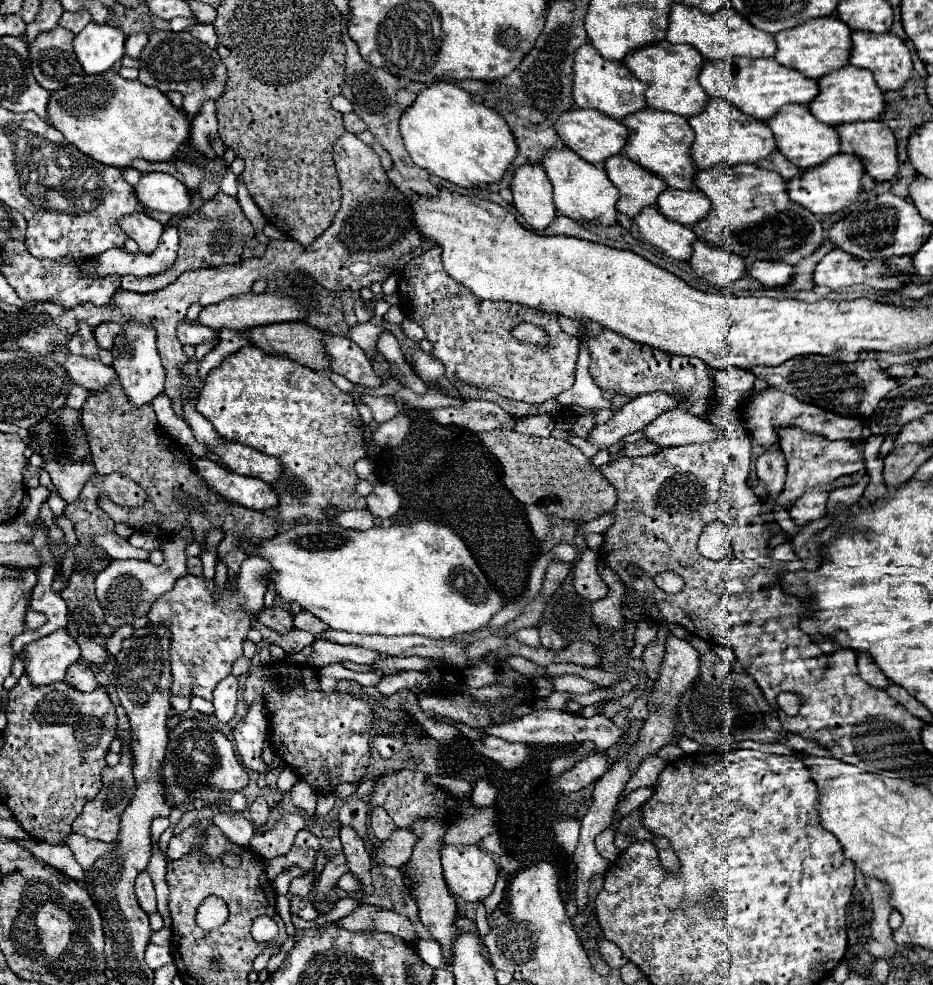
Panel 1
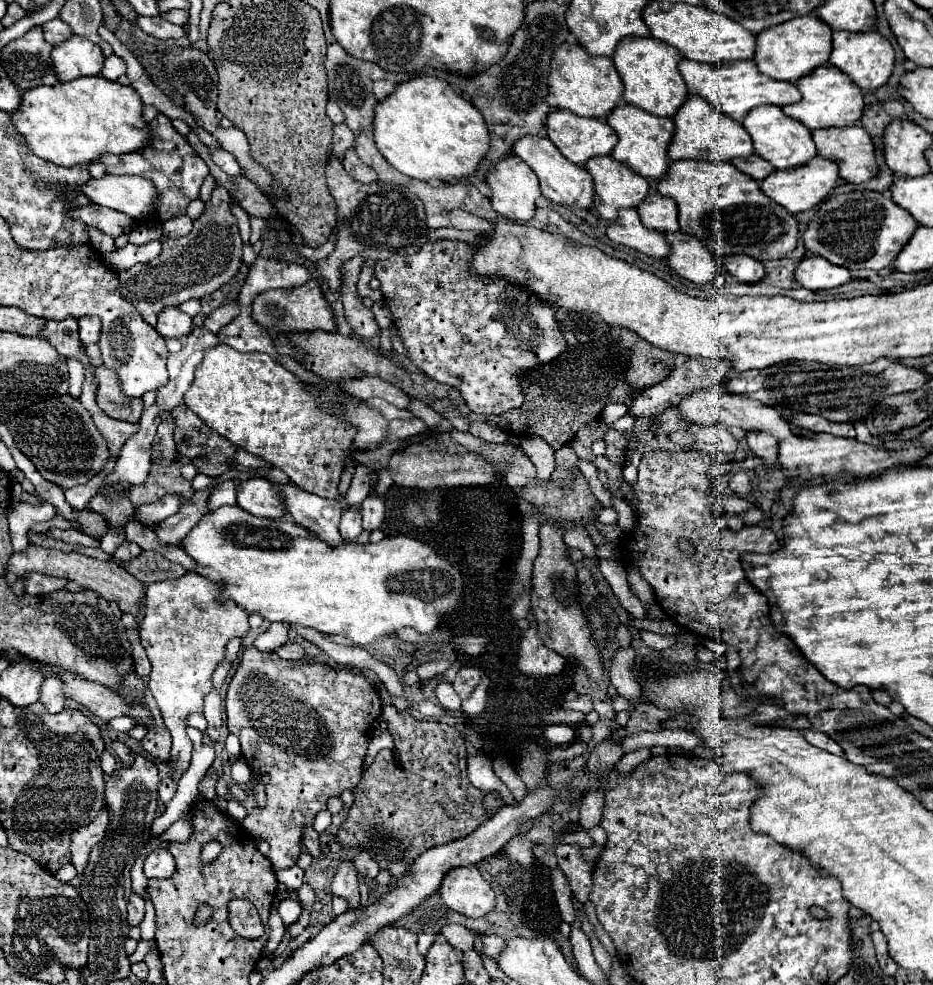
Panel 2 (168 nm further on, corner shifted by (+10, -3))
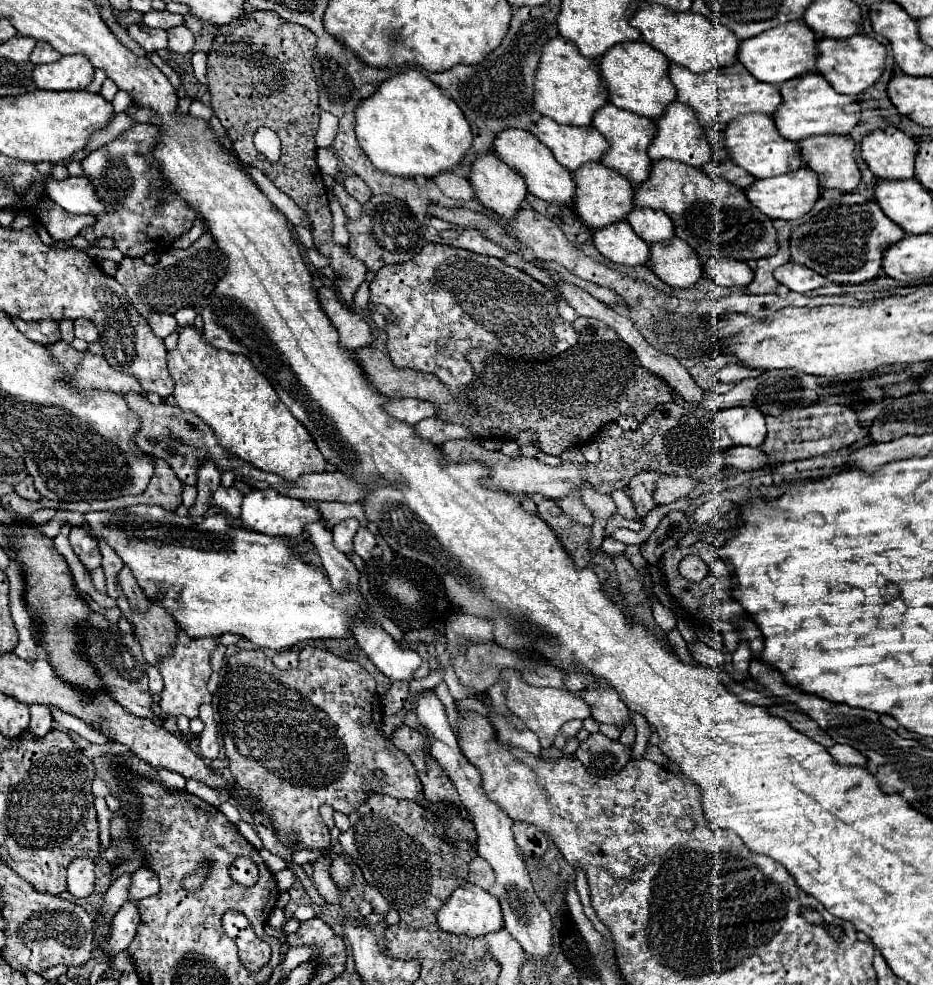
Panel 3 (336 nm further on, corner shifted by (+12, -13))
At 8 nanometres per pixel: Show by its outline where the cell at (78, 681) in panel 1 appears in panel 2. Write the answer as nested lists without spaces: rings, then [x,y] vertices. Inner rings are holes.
[[[49,677],[41,685],[39,701],[49,713],[59,713],[65,707],[65,697],[61,695],[61,681],[55,677]]]

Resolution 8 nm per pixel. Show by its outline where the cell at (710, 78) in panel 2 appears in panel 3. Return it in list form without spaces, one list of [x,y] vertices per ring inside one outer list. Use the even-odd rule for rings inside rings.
[[[675,63],[669,65],[669,77],[673,85],[677,87],[677,101],[689,105],[695,109],[697,119],[701,125],[727,125],[739,115],[747,113],[775,113],[783,105],[783,97],[775,85],[767,85],[763,81],[757,81],[747,73],[747,69],[741,63],[735,63],[731,67],[723,69],[711,69],[707,73],[691,73],[685,67],[679,67]]]

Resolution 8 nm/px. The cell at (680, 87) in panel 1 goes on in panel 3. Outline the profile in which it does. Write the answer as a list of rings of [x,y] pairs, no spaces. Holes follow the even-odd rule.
[[[633,41],[633,43],[619,43],[611,47],[603,59],[601,59],[601,73],[609,87],[609,101],[615,107],[633,111],[637,115],[649,117],[649,119],[661,119],[667,111],[667,107],[675,101],[677,89],[669,79],[669,61],[647,45],[645,41]]]

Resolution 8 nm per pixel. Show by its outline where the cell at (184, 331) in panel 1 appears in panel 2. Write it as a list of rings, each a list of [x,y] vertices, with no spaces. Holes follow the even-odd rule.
[[[167,307],[159,313],[159,327],[155,325],[155,329],[159,329],[159,333],[169,339],[169,337],[187,337],[193,329],[193,321],[189,315],[185,315],[183,311],[179,311],[177,307]]]

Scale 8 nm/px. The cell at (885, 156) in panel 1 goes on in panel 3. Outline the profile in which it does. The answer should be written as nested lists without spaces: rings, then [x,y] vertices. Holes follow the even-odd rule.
[[[807,137],[799,141],[807,167],[811,167],[825,189],[853,191],[861,183],[855,161],[855,141],[847,137]]]

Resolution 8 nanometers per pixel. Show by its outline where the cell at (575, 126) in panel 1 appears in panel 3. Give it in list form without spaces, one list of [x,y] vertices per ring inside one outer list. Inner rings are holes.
[[[541,117],[535,123],[535,137],[551,149],[555,159],[569,169],[577,171],[585,163],[601,161],[607,153],[607,139],[595,127],[569,127],[559,125],[553,119]]]

